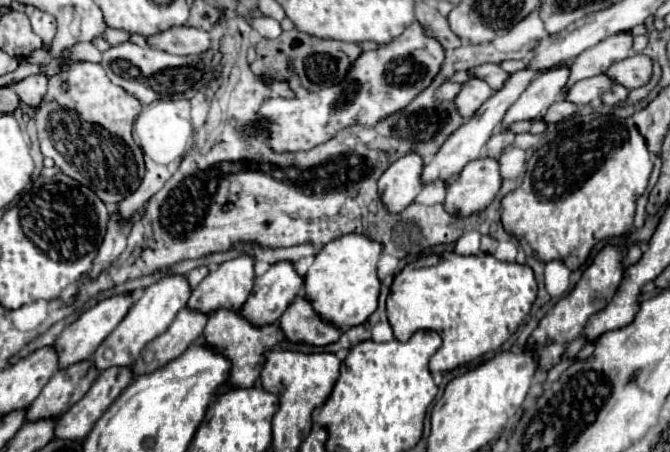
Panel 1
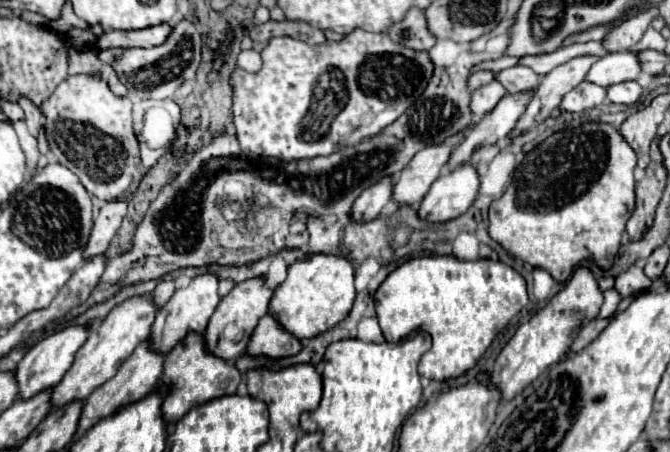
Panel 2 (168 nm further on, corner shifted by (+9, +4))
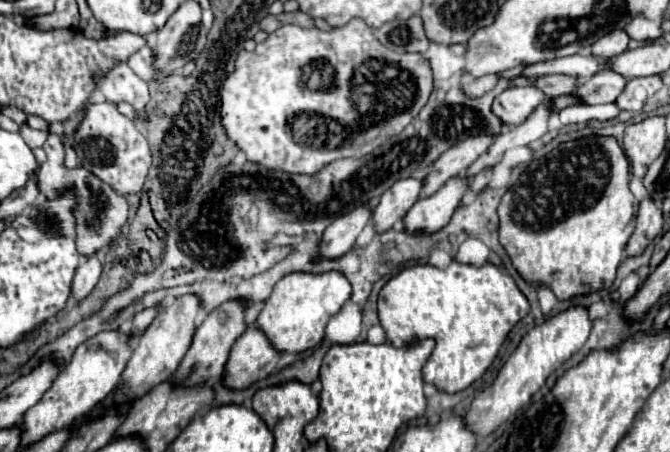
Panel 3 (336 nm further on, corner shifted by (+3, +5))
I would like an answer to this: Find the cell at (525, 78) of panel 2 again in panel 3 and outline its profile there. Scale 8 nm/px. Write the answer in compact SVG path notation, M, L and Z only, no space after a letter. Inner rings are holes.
M540 75L538 79L532 79L532 83L540 91L546 91L546 95L566 95L576 89L576 77L568 75Z

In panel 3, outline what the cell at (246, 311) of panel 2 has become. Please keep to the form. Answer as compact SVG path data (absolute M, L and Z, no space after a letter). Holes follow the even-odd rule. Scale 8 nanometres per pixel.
M230 299L218 309L214 309L212 313L208 313L208 317L196 329L194 341L170 381L182 383L182 385L200 385L200 383L216 385L224 375L224 367L230 357L232 345L242 337L246 329L248 325L246 325L246 301L244 299Z

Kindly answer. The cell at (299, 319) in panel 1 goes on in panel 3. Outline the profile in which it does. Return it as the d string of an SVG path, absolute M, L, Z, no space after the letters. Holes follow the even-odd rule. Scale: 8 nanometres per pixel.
M252 325L230 351L224 383L232 389L246 389L254 381L274 373L280 357L282 353L270 343L258 325Z

